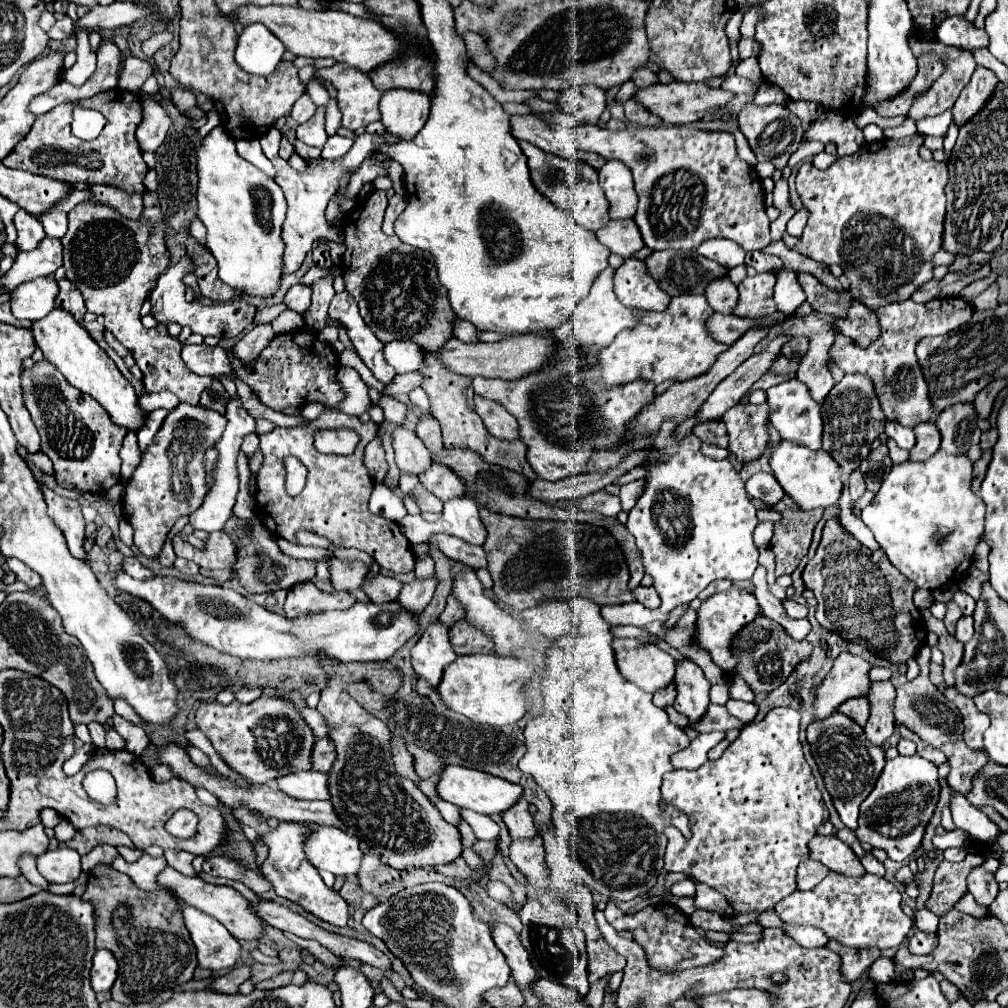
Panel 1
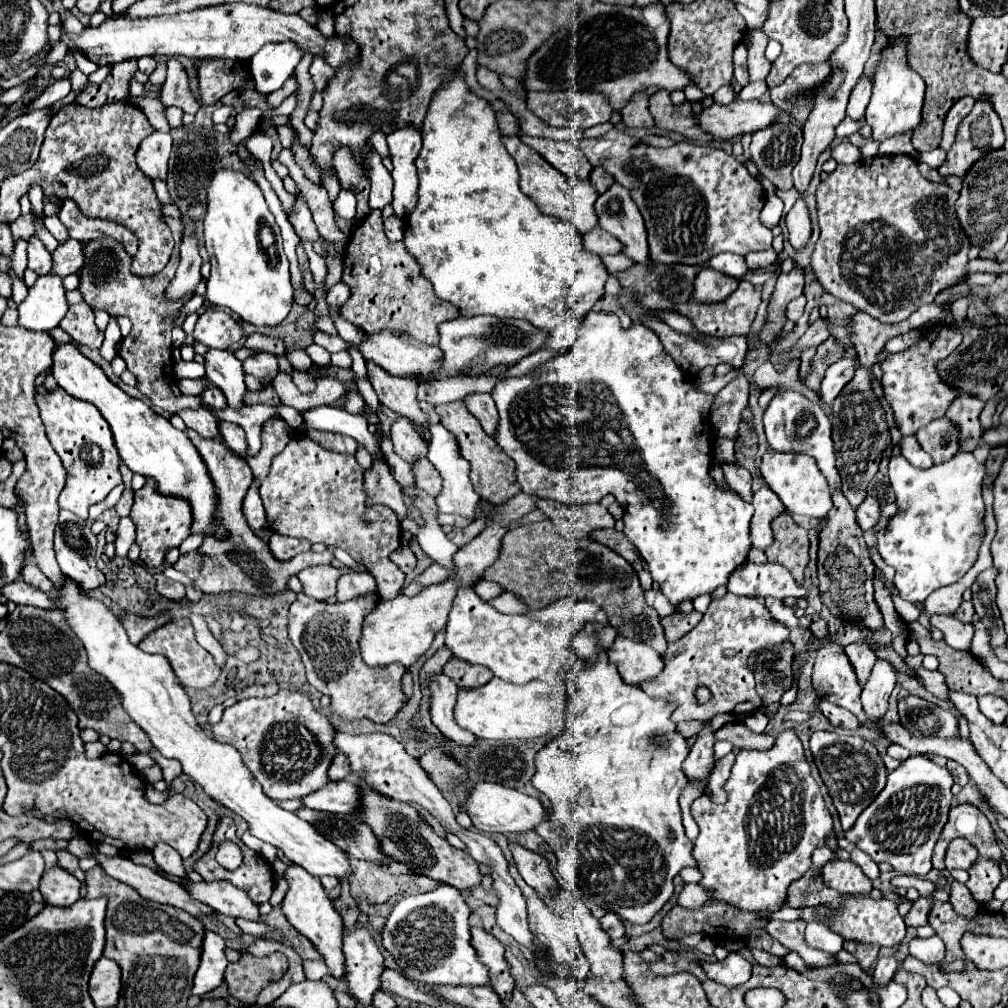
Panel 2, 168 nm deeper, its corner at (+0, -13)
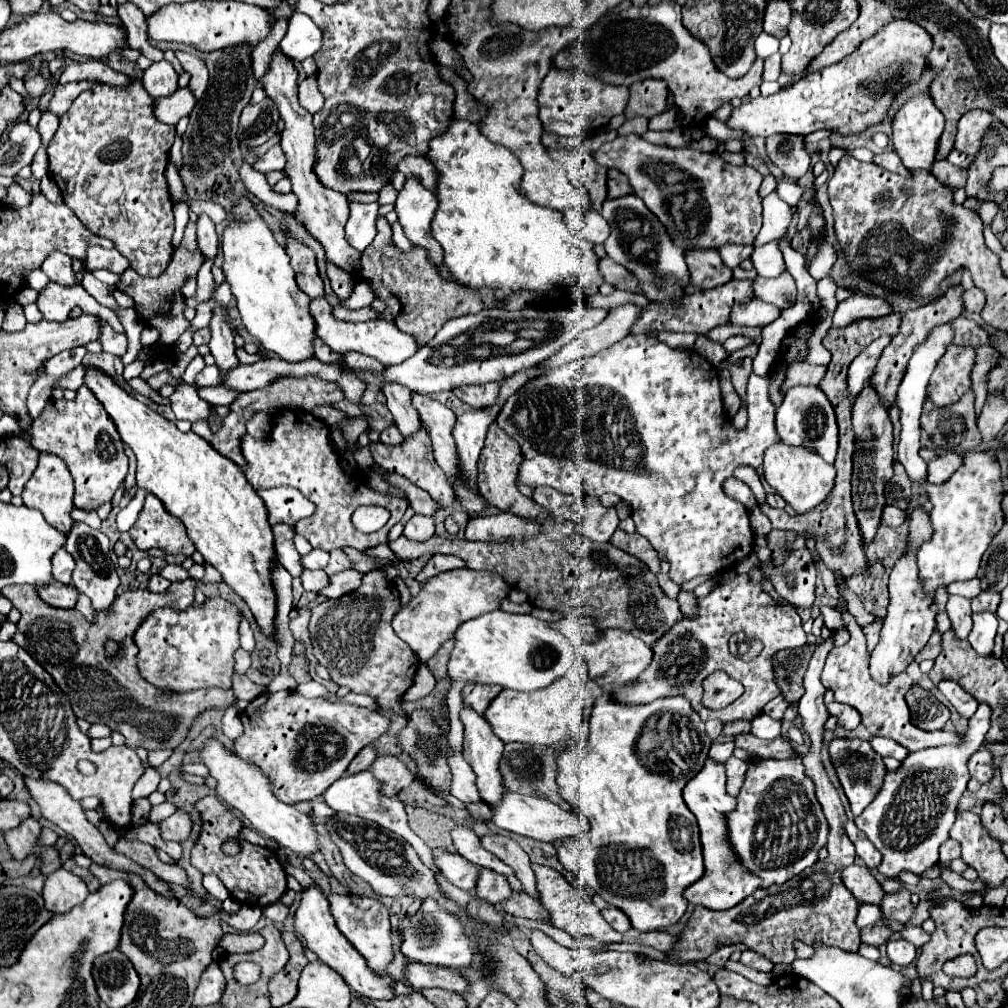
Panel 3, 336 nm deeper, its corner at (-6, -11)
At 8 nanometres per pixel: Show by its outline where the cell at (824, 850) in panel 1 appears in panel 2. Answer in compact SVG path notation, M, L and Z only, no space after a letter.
M833 859L823 867L823 881L827 887L839 893L869 895L869 891L873 889L865 873L853 861L843 861L843 859Z

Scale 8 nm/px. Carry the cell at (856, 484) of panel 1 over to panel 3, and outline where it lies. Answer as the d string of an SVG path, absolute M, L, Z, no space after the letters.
M889 505L883 509L881 525L887 525L887 527L899 527L903 521L905 521L905 511L901 511L901 509L897 509L897 507L889 507Z

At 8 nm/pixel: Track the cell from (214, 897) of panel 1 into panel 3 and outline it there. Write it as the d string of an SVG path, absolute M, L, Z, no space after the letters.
M25 779L25 787L27 787L27 791L31 793L31 797L39 803L43 817L45 817L47 821L55 823L57 827L61 827L67 835L71 835L71 837L77 841L77 845L81 847L81 851L83 851L87 857L91 857L93 863L107 865L107 867L111 867L111 869L127 869L127 871L131 871L131 873L137 873L137 875L141 875L141 877L145 879L145 883L147 883L151 889L155 889L159 895L171 897L169 885L167 885L165 881L161 881L159 877L155 877L151 871L145 871L143 867L139 867L139 865L133 863L131 859L125 859L123 855L115 853L113 847L109 847L109 845L105 843L105 839L103 839L103 835L99 833L99 829L97 829L93 823L87 821L81 803L75 801L75 799L71 799L71 795L67 795L67 791L65 791L59 783L51 781L51 779Z

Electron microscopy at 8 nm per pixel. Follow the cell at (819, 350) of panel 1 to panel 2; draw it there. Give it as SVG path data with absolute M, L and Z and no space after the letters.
M845 357L839 359L837 363L829 365L829 369L825 371L825 377L821 381L819 387L819 399L823 405L831 405L831 401L841 393L841 389L853 379L855 367L853 367L853 359Z

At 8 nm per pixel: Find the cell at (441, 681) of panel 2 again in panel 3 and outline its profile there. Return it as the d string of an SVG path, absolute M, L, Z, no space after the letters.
M465 705L465 709L461 711L461 721L465 725L465 741L463 741L463 757L465 761L471 765L471 769L475 771L477 775L477 791L481 795L481 799L489 805L495 805L499 803L499 799L503 797L505 793L505 787L503 787L503 775L501 775L501 769L499 769L499 761L503 757L503 741L499 741L495 737L495 733L491 731L491 725L479 715L475 713L471 707Z

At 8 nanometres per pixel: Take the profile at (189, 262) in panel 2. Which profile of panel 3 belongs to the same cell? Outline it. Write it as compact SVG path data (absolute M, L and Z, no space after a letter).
M199 215L197 239L199 239L199 247L203 251L203 257L213 259L217 255L217 249L219 249L219 239L215 233L215 223L207 215Z

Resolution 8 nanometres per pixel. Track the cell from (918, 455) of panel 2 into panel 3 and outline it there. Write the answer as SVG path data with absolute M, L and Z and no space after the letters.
M961 453L939 455L937 459L933 459L933 461L927 465L929 481L935 483L935 485L939 485L939 483L947 481L961 465L963 465L963 455L961 455Z

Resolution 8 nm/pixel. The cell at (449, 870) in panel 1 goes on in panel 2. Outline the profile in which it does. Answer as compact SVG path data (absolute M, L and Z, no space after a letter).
M483 875L481 885L477 885L477 889L469 889L469 895L475 897L475 899L481 899L487 905L493 905L493 907L497 905L497 895L491 887L491 877L489 875Z

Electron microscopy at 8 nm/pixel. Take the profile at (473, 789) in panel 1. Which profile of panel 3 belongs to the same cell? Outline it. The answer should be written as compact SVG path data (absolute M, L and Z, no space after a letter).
M505 793L501 803L491 807L493 809L493 823L499 829L523 835L523 837L531 837L537 841L561 841L565 837L579 837L583 833L587 833L591 829L589 819L585 815L577 815L575 811L565 811L559 805L547 801L547 799L537 799L531 795L517 795L517 793Z

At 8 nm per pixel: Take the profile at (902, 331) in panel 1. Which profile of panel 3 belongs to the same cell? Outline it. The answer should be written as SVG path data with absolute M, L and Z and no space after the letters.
M949 345L947 353L937 363L931 383L927 387L931 401L937 407L949 407L961 399L965 391L971 389L969 373L975 363L975 349Z

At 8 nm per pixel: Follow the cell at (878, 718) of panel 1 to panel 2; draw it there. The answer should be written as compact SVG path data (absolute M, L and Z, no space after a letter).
M877 661L867 685L861 693L861 703L871 721L881 721L889 709L889 695L895 687L895 671L889 661Z

